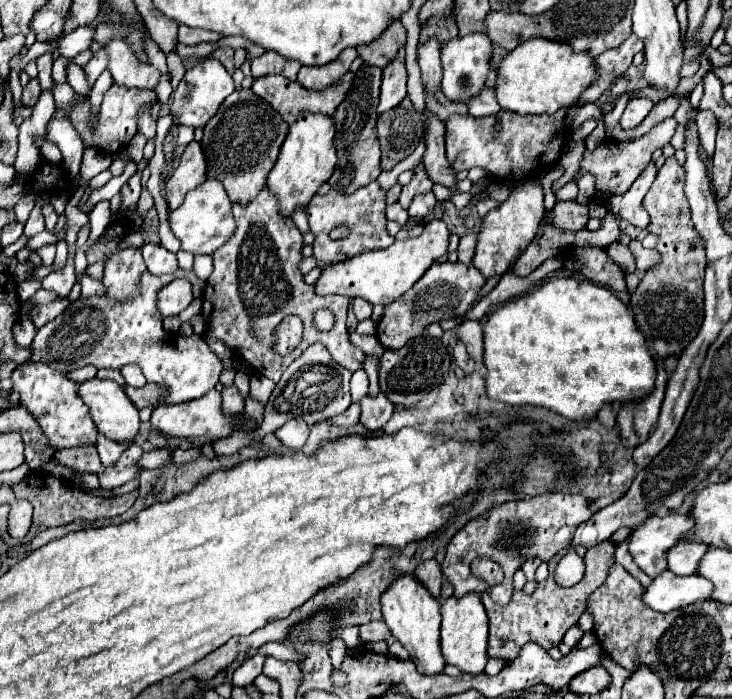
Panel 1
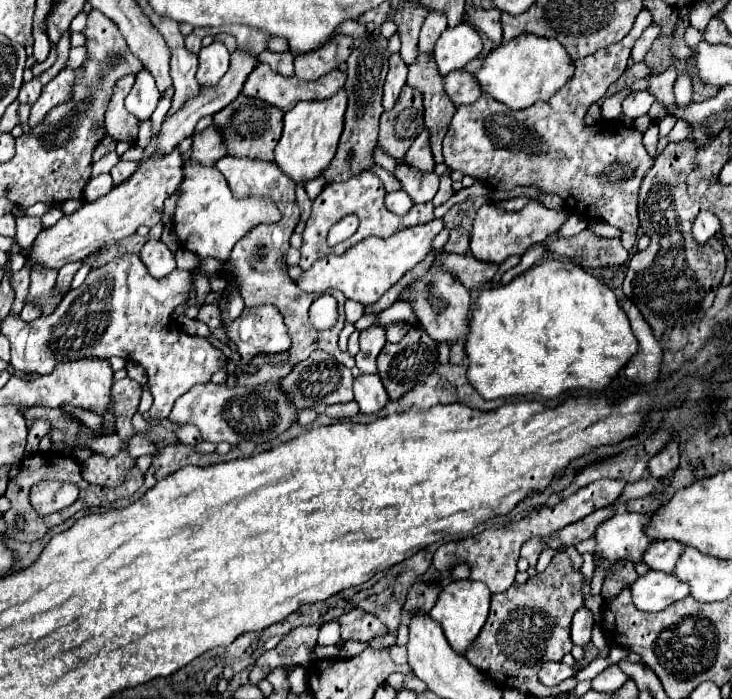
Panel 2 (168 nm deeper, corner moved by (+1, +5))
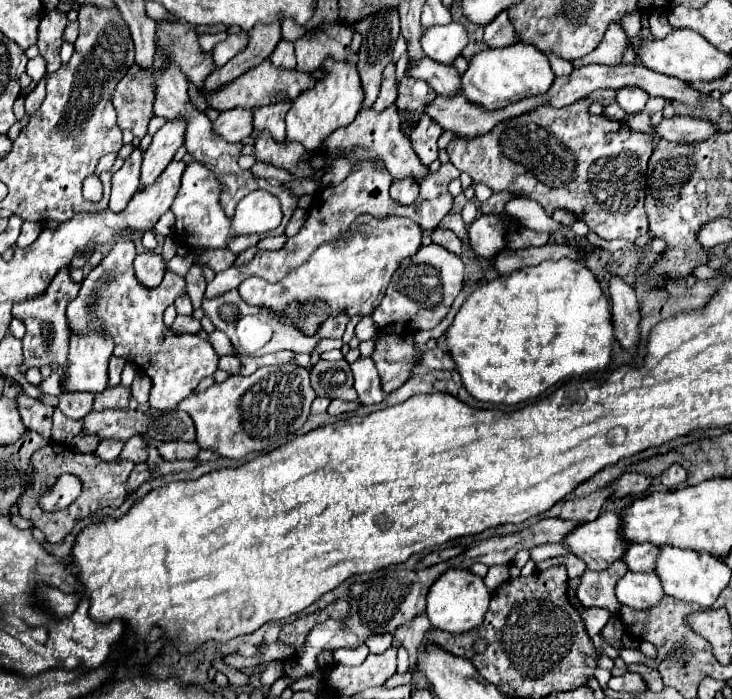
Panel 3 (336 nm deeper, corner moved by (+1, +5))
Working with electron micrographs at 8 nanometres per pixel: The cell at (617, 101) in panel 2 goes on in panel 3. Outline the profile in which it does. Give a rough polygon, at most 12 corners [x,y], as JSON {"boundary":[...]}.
{"boundary":[[613,102],[604,107],[602,114],[607,118],[622,121],[626,112]]}

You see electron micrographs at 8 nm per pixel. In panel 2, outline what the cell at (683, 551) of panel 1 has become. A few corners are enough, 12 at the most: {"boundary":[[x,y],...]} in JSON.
{"boundary":[[652,541],[642,561],[648,569],[672,573],[682,543]]}

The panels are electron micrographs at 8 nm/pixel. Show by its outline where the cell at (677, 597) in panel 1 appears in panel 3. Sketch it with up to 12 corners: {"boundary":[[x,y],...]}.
{"boundary":[[628,571],[616,585],[622,605],[650,609],[664,591],[656,573]]}

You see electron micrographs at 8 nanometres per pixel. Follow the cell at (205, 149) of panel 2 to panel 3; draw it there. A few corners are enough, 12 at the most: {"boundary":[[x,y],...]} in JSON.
{"boundary":[[222,111],[212,129],[228,143],[252,135],[252,111]]}

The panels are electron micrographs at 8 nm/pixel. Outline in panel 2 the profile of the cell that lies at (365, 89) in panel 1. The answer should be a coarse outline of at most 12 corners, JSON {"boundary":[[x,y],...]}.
{"boundary":[[376,29],[348,57],[348,111],[322,171],[346,181],[374,165],[388,73]]}

